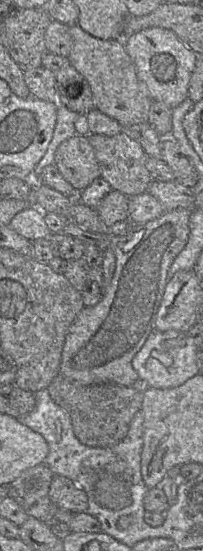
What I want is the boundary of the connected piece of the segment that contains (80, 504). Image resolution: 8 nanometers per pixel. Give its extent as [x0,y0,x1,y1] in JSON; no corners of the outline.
[49,475,88,514]

